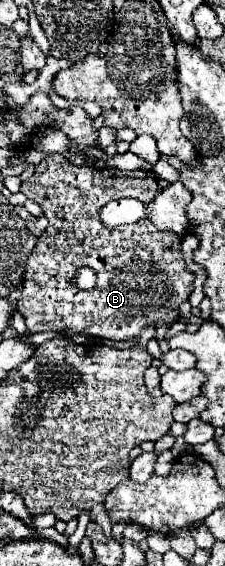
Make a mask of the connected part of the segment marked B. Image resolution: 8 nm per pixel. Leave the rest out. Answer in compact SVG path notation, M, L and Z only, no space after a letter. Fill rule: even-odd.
M49 154L39 162L33 176L21 184L21 192L27 198L35 200L49 220L47 230L37 238L37 246L29 254L23 290L17 302L17 312L25 318L29 332L59 330L111 340L135 340L147 326L171 326L179 320L179 306L189 298L195 282L195 274L185 268L185 260L181 254L183 238L171 232L159 232L159 228L155 228L147 218L109 230L97 216L99 208L105 202L125 196L137 198L143 204L151 204L151 200L159 194L159 184L153 176L153 172L143 170L123 172L117 168L73 166L69 160L65 160L65 156ZM79 266L89 266L97 272L97 284L93 290L79 290L73 282L73 274Z

